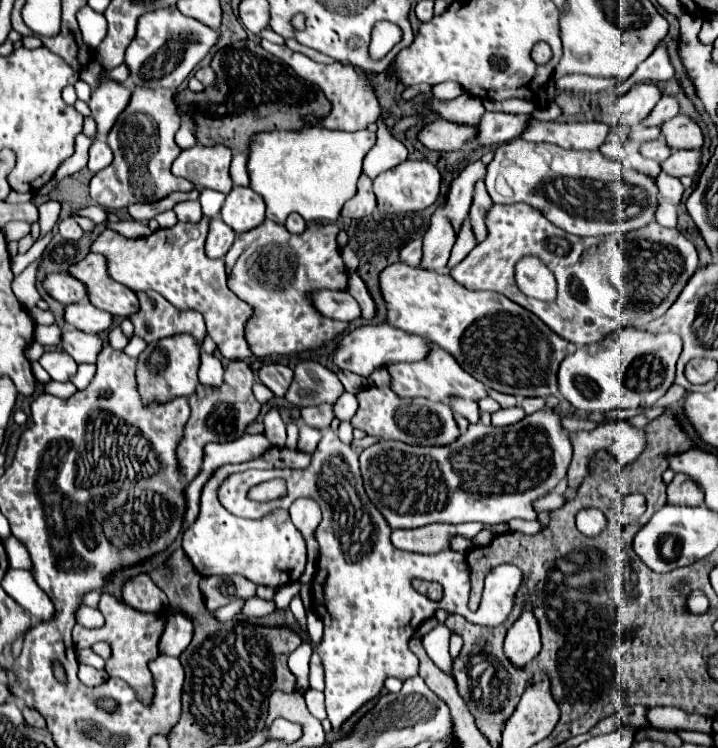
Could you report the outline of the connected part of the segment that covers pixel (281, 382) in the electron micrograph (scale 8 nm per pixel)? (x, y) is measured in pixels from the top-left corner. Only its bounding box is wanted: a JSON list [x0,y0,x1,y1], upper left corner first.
[258,363,294,399]

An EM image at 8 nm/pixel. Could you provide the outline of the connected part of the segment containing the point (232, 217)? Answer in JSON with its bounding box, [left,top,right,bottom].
[220,187,264,233]

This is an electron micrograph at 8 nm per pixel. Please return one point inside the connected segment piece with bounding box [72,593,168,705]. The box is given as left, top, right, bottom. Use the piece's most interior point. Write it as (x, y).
(134, 635)

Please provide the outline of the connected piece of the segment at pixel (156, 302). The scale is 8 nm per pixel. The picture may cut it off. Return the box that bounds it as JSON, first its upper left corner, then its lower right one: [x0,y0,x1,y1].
[130,291,206,345]

